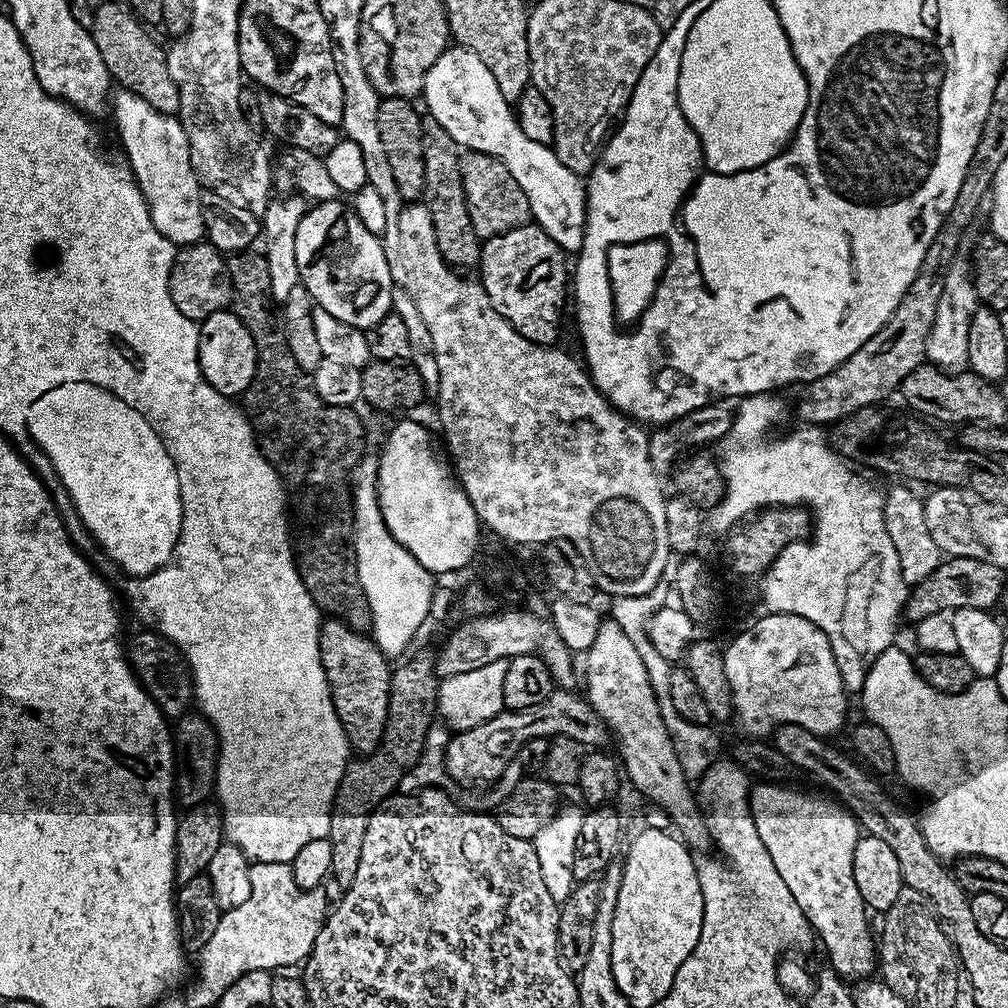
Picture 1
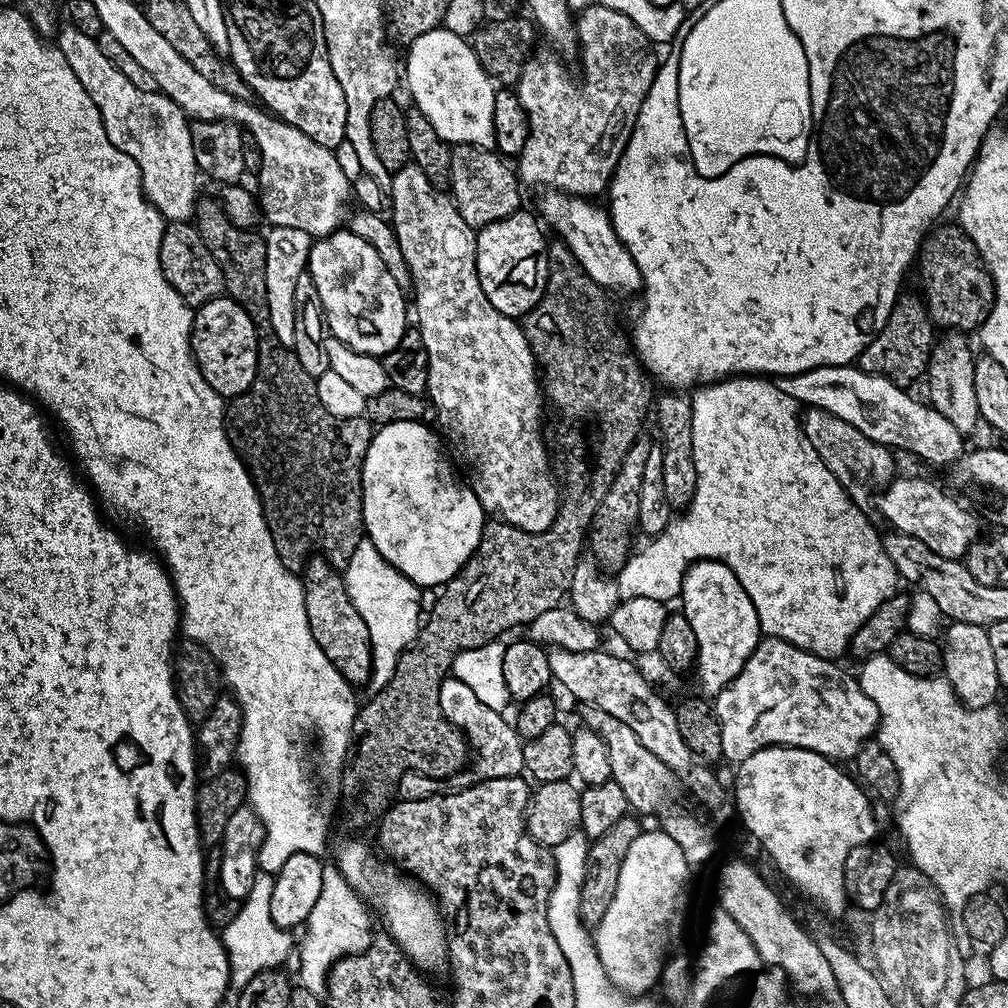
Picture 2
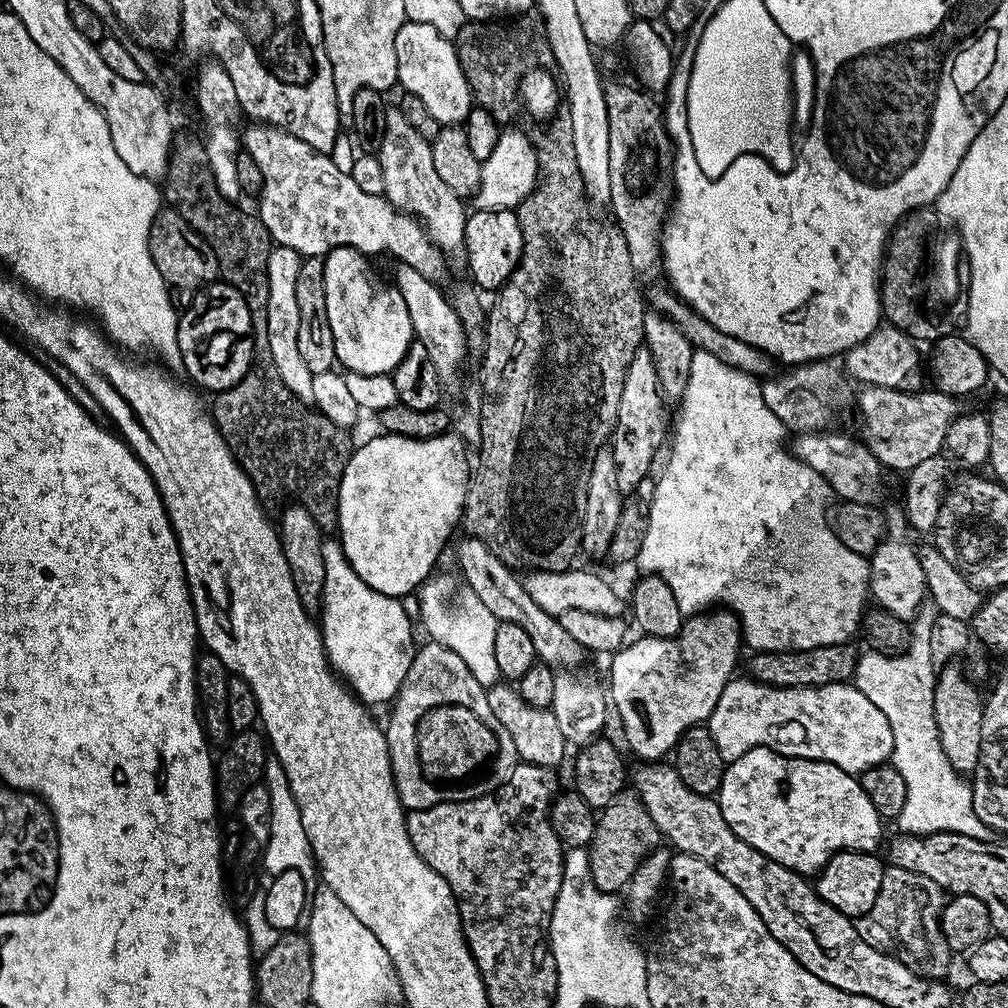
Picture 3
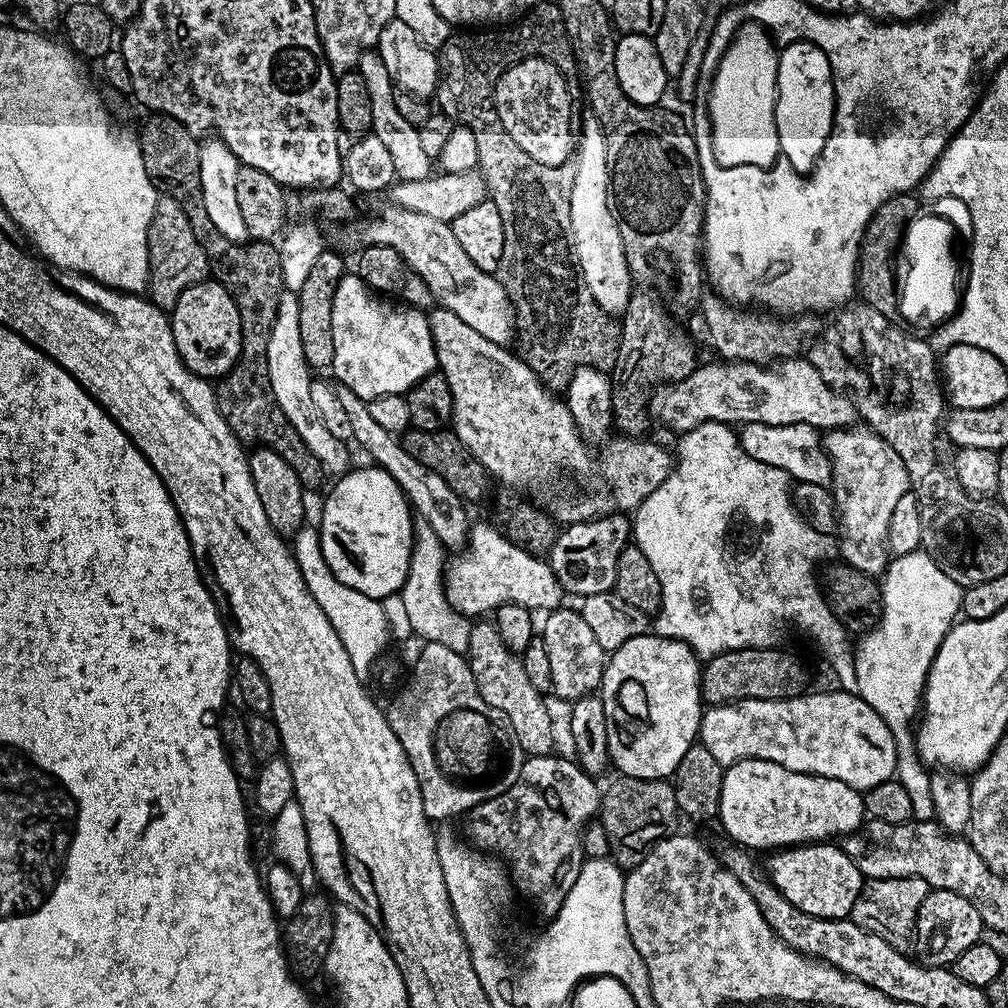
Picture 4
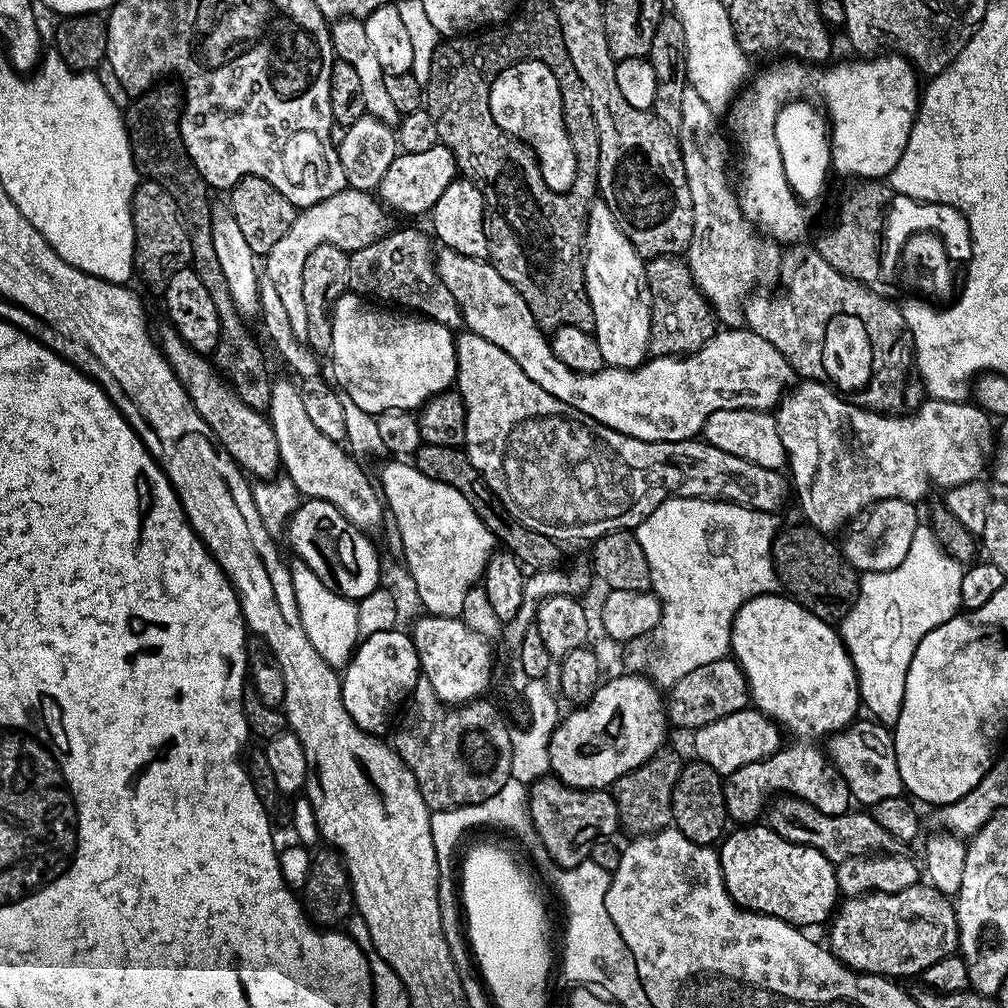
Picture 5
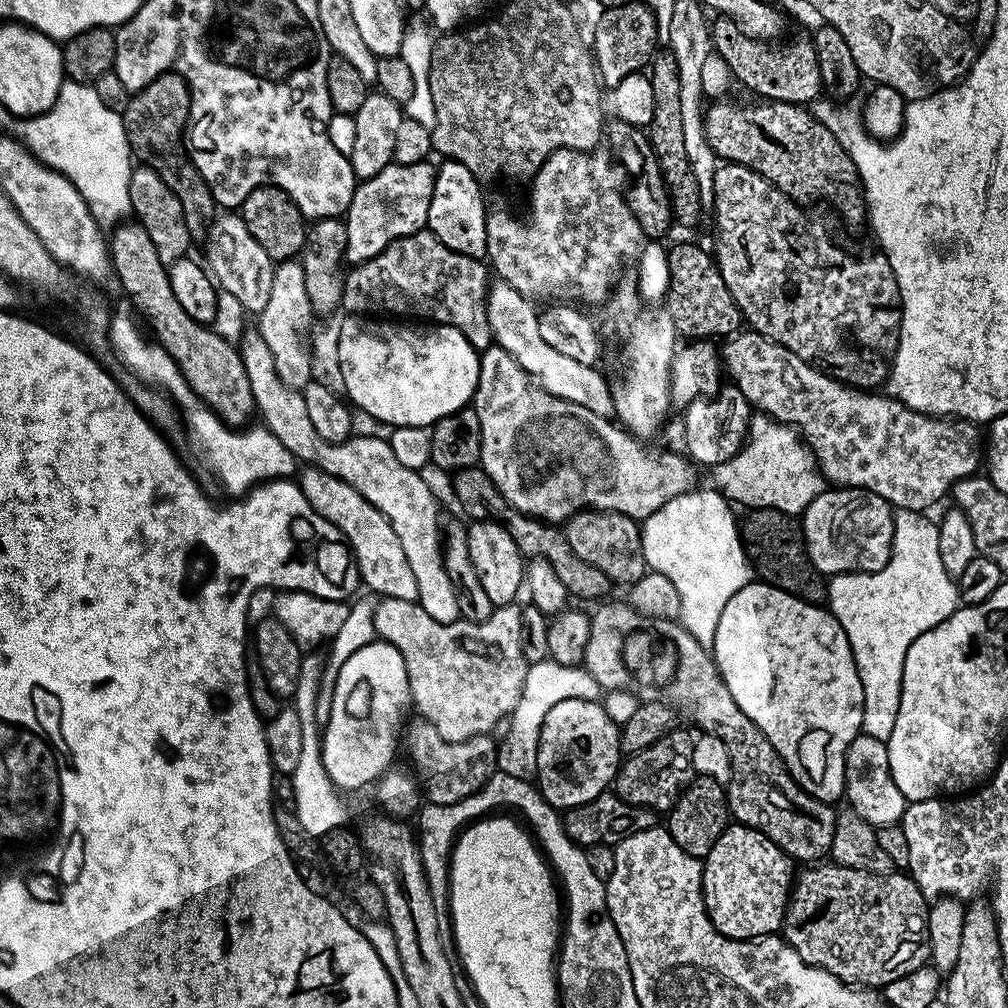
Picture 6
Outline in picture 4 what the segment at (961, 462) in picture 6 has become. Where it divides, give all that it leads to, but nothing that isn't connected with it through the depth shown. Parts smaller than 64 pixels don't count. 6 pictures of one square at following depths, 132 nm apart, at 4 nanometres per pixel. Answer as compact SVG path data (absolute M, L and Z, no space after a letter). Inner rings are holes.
M860 422L853 423L846 428L831 429L823 437L822 443L832 461L830 491L836 497L836 515L840 523L838 552L844 555L841 556L843 563L862 570L867 576L883 577L890 563L890 553L886 543L890 530L890 514L894 514L894 506L898 506L902 494L910 490L906 466L898 450L894 450L894 446L890 446L877 432L873 432L871 427Z

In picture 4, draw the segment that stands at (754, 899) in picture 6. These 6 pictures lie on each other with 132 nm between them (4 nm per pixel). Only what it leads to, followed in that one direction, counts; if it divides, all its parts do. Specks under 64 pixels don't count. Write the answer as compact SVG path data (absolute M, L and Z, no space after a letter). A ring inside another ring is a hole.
M839 843L798 844L773 851L769 856L772 857L768 868L766 864L766 875L790 906L798 906L798 910L823 920L849 919L866 878Z

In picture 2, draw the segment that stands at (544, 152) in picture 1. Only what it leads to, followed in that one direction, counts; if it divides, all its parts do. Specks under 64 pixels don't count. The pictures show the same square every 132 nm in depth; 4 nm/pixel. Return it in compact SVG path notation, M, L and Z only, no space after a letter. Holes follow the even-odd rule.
M441 26L413 40L406 52L411 103L430 118L430 126L434 126L450 146L473 144L491 149L494 144L494 98L498 88L478 62L471 43ZM548 190L543 195L540 200L540 212L538 211L539 219L560 235L557 237L568 247L570 254L574 254L578 266L586 270L586 274L599 288L612 294L639 293L643 289L644 279L638 270L638 262L634 262L628 247L618 238L612 225L612 217L601 205L599 208L591 199L572 196L568 192Z

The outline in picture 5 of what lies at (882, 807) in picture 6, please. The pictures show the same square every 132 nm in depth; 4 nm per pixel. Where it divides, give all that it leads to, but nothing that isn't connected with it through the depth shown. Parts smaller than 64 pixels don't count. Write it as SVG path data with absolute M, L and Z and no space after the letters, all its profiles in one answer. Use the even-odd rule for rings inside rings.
M875 719L860 720L849 723L847 728L831 733L826 752L842 778L848 783L853 801L870 806L874 802L882 802L882 798L894 798L901 795L904 783L898 774L896 751L892 741L892 732Z

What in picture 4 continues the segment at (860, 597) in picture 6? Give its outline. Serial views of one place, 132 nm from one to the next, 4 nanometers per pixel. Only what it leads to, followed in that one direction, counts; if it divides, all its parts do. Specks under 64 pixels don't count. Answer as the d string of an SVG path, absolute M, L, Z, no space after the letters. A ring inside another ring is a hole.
M917 550L905 556L897 556L889 563L882 577L880 619L876 627L869 628L859 637L860 644L858 640L854 648L855 691L878 713L882 722L890 726L894 734L895 779L906 786L912 803L912 814L917 820L931 820L934 813L930 794L932 776L916 750L914 721L922 704L924 683L932 659L936 657L944 635L961 615L963 603L964 594L960 584L954 582L954 578L946 578L946 574L930 559L927 552Z

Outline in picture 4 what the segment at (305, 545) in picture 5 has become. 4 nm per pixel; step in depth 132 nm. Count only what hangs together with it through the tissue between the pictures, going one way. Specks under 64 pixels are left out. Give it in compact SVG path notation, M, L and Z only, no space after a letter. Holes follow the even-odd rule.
M377 466L369 467L353 467L337 479L340 481L329 490L328 497L324 500L318 531L322 558L326 558L326 566L330 566L334 578L338 578L338 582L350 586L350 590L358 590L370 598L382 601L388 595L399 593L400 589L404 587L412 557L414 512L404 492L399 488L398 482L385 469Z

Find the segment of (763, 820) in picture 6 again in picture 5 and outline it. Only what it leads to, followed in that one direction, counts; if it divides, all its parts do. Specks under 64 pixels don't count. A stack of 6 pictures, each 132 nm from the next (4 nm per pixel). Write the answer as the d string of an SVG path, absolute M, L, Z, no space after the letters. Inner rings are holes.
M784 794L767 805L766 824L790 842L810 846L814 850L822 850L822 854L826 854L826 858L830 858L835 865L855 856L871 857L873 854L895 853L898 848L895 838L886 834L886 830L882 830L878 822L874 822L871 811L860 811L864 812L849 810L841 816L822 814L822 810L818 810L810 802Z

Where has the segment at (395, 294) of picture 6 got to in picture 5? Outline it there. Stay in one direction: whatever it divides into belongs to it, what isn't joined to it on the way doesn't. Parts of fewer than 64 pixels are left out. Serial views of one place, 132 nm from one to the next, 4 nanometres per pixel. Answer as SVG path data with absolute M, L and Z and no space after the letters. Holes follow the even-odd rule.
M400 228L397 232L395 229L389 231L387 236L370 242L370 246L362 246L362 250L351 253L348 257L348 286L357 296L384 306L399 306L409 313L419 314L456 330L462 324L460 307L454 294L446 290L446 282L442 282L440 271L436 269L434 248L432 252L433 241L425 232L416 228Z

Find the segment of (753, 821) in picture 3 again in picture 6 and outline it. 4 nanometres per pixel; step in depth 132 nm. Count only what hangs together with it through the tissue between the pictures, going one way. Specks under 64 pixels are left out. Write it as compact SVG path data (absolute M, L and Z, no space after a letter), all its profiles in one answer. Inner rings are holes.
M753 582L742 586L742 590L738 590L738 594L734 594L734 598L730 598L730 602L726 602L726 610L722 610L722 618L714 621L714 627L716 629L712 632L712 644L710 643L712 658L716 661L716 669L720 671L725 686L730 690L730 698L734 698L734 702L738 702L738 710L742 710L742 714L746 714L746 718L750 718L750 722L754 722L758 726L758 730L762 730L762 734L766 734L770 746L774 746L774 750L788 767L789 774L798 782L798 786L802 790L806 790L806 794L818 798L823 804L835 805L836 799L839 796L841 799L846 792L844 759L848 753L850 742L854 742L854 738L861 735L862 710L864 709L862 678L858 678L858 666L854 662L854 654L850 650L850 642L846 638L844 627L839 624L827 607L811 604L809 600L792 596L788 592L783 592L781 588L763 582Z

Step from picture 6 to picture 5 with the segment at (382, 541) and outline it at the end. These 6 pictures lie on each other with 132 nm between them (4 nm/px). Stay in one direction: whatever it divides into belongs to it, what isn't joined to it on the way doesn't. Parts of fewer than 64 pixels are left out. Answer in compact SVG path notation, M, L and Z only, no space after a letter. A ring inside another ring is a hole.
M276 380L270 394L270 406L266 410L272 423L274 438L278 438L278 454L283 475L300 491L301 497L330 502L354 527L361 530L376 528L386 520L386 508L377 485L368 481L360 469L361 461L341 441L326 438L302 407L299 387L288 380Z

